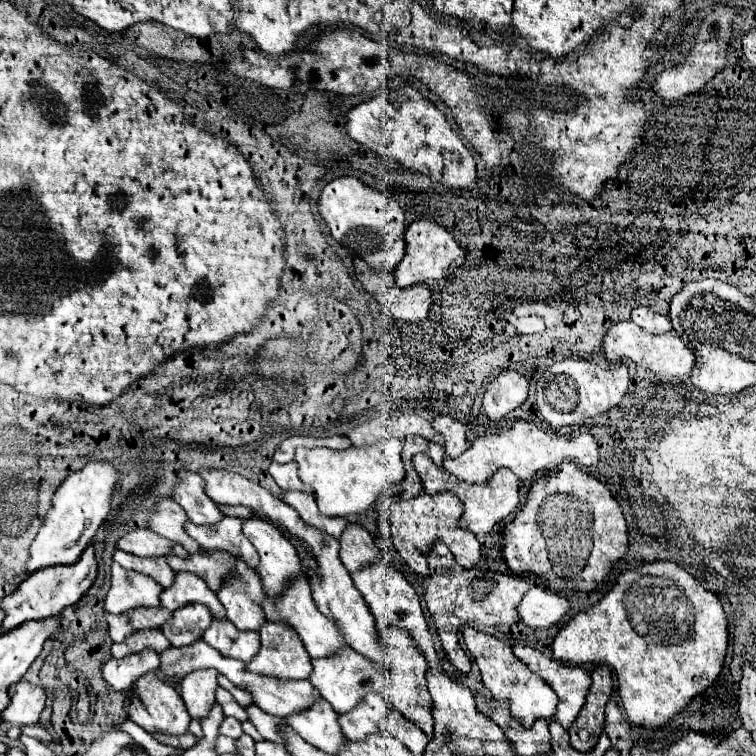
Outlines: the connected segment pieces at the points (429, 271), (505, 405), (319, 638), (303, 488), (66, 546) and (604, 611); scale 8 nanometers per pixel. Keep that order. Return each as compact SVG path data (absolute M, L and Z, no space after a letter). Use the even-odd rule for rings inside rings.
M421 218L421 220L415 220L413 224L409 224L409 228L405 232L405 242L407 242L405 256L395 268L395 282L401 288L421 284L421 282L431 282L431 280L441 280L447 274L451 274L455 268L459 268L465 260L465 250L451 236L451 232L447 228L443 228L441 224L435 224L427 218Z
M515 370L501 372L495 380L489 382L485 390L483 396L485 414L493 422L499 422L505 414L509 414L527 400L527 390L529 390L529 382L525 380L525 376L521 376Z
M305 578L295 580L295 582L289 586L289 590L283 594L283 600L273 602L271 598L267 598L267 600L263 602L263 610L265 610L265 614L267 614L267 618L269 618L271 622L283 622L283 624L287 624L289 628L293 628L311 658L335 656L335 654L341 652L341 648L349 648L349 644L345 644L345 640L343 640L341 628L337 628L335 622L333 622L329 616L325 616L323 612L319 612L317 604L315 604L315 600L313 600L313 596L311 596L309 582L307 582Z
M271 462L269 466L269 474L273 476L273 480L277 482L279 488L283 490L297 490L297 492L307 492L307 494L313 494L313 488L303 484L297 476L297 464L295 462L289 462L289 464L277 464L277 462Z
M89 460L81 470L71 472L53 496L53 506L41 526L37 538L31 544L31 558L27 562L27 572L55 564L73 564L79 560L81 552L91 544L95 532L105 522L111 512L111 502L115 488L119 486L121 472L111 460Z
M655 560L625 574L605 598L585 612L573 616L555 636L553 654L569 664L607 664L617 672L619 698L633 724L649 728L667 724L689 700L717 680L727 654L727 616L715 594L705 590L689 572L669 560Z

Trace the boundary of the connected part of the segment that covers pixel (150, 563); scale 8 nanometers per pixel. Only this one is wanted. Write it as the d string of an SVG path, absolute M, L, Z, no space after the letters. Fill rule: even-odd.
M117 550L113 560L127 570L135 570L135 572L155 578L163 588L169 588L175 582L175 570L167 564L165 558L139 558L123 550Z

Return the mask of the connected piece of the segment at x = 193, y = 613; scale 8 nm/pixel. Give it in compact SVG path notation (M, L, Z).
M187 604L173 612L173 620L163 628L163 634L173 648L193 644L209 628L213 616L203 604Z

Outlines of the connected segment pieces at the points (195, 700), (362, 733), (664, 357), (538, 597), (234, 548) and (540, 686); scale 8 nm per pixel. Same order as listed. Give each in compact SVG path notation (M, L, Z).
M215 668L195 670L181 680L181 698L191 718L203 720L203 716L211 712L211 704L215 704L217 686L219 684L217 684Z
M369 694L363 698L359 708L353 708L349 714L339 716L339 724L343 728L343 734L353 740L365 740L367 736L379 732L381 720L393 710L393 704L381 696L381 694Z
M631 320L617 322L609 328L609 332L605 334L605 340L603 340L603 350L611 364L631 360L639 366L645 366L647 370L657 370L657 374L661 374L665 378L689 376L691 368L695 364L695 354L691 354L691 350L683 344L683 340L679 338L679 334L675 330L667 332L663 336L655 336L655 334L639 328Z
M531 586L517 608L521 622L531 628L549 628L557 624L567 610L569 602L565 598L539 586Z
M227 516L221 522L211 524L211 526L197 526L193 522L187 522L185 530L205 550L227 552L233 558L247 562L249 568L257 570L259 556L255 552L255 546L243 536L243 522L245 522L245 518L229 518Z
M469 626L463 628L463 640L481 670L485 688L491 690L495 700L509 702L509 710L515 720L519 720L525 728L531 728L537 718L551 718L555 714L555 708L557 708L555 692L551 692L551 686L547 686L541 676L535 676L527 668L527 664L517 660L517 656L513 654L509 644L501 642L499 638L495 638L491 634L469 628Z

